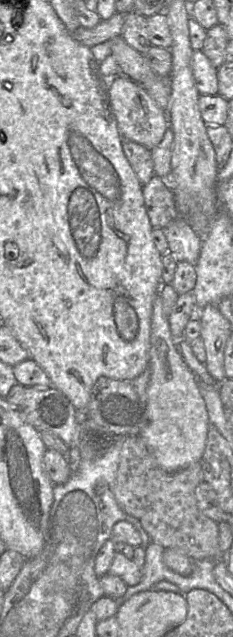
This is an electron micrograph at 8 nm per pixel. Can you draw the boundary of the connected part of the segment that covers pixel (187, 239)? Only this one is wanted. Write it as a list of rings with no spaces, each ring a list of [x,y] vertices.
[[[181,217],[174,218],[163,228],[168,251],[177,262],[186,261],[193,266],[198,262],[203,238]]]

